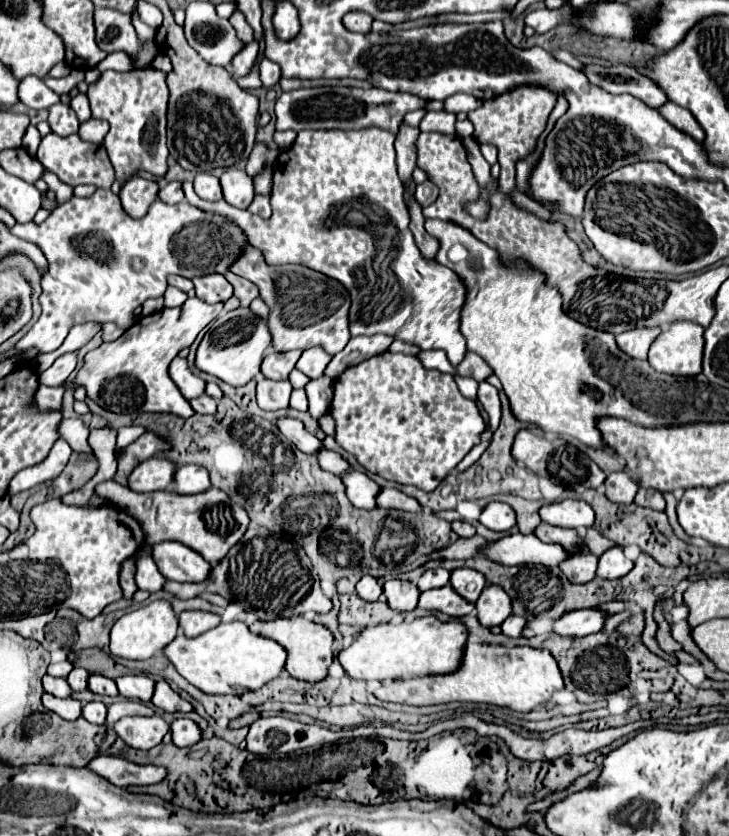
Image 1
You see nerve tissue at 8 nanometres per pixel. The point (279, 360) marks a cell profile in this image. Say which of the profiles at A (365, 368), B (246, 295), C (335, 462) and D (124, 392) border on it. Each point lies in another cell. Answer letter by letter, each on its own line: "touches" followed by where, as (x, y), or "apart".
A: apart
B: apart
C: apart
D: apart

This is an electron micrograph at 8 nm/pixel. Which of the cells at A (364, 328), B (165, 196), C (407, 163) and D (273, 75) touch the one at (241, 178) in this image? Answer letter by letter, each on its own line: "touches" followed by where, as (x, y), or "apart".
A: touches (233, 205)
B: apart
C: apart
D: apart

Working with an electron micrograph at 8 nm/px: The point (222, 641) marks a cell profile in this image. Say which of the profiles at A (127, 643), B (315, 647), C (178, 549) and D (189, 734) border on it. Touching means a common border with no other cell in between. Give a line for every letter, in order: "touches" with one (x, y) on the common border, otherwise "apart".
A: touches (170, 642)
B: touches (274, 641)
C: apart
D: apart

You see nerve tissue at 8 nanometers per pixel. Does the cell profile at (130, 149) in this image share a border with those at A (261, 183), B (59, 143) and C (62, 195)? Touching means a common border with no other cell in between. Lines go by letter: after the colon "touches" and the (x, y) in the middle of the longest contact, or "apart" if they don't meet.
A: apart
B: touches (109, 160)
C: apart

